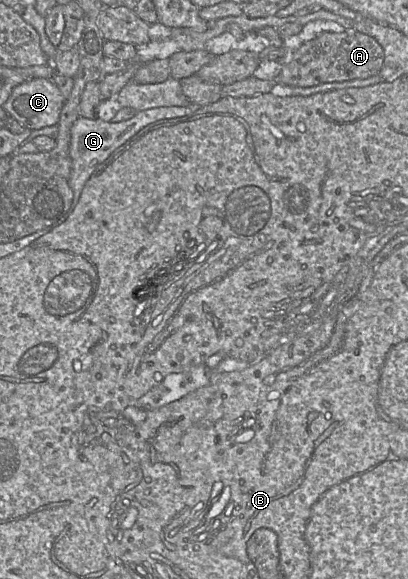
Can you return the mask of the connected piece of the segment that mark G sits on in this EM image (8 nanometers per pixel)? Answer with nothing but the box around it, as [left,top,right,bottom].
[69,105,200,215]

